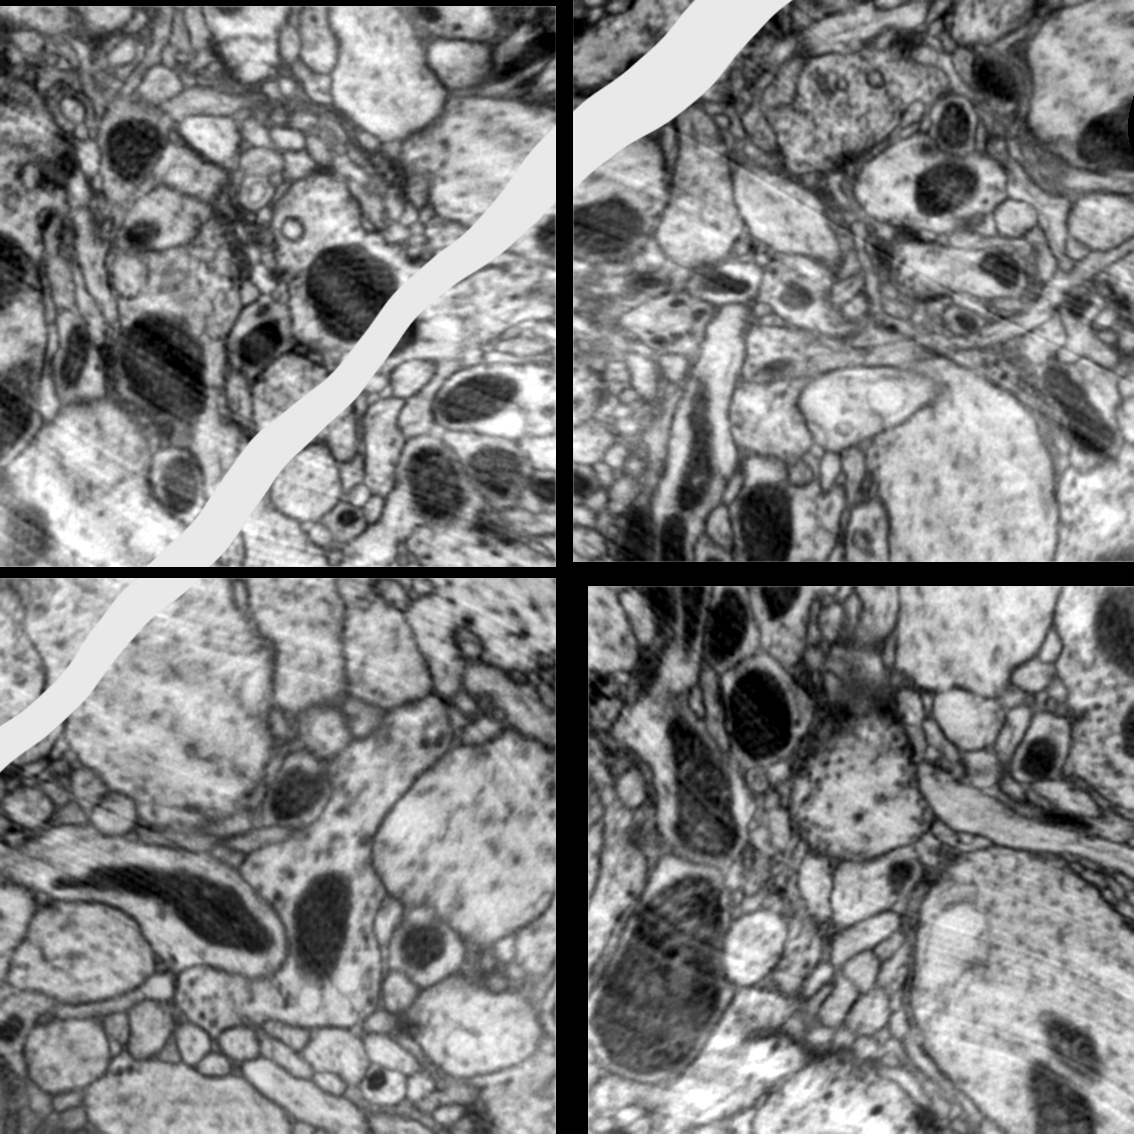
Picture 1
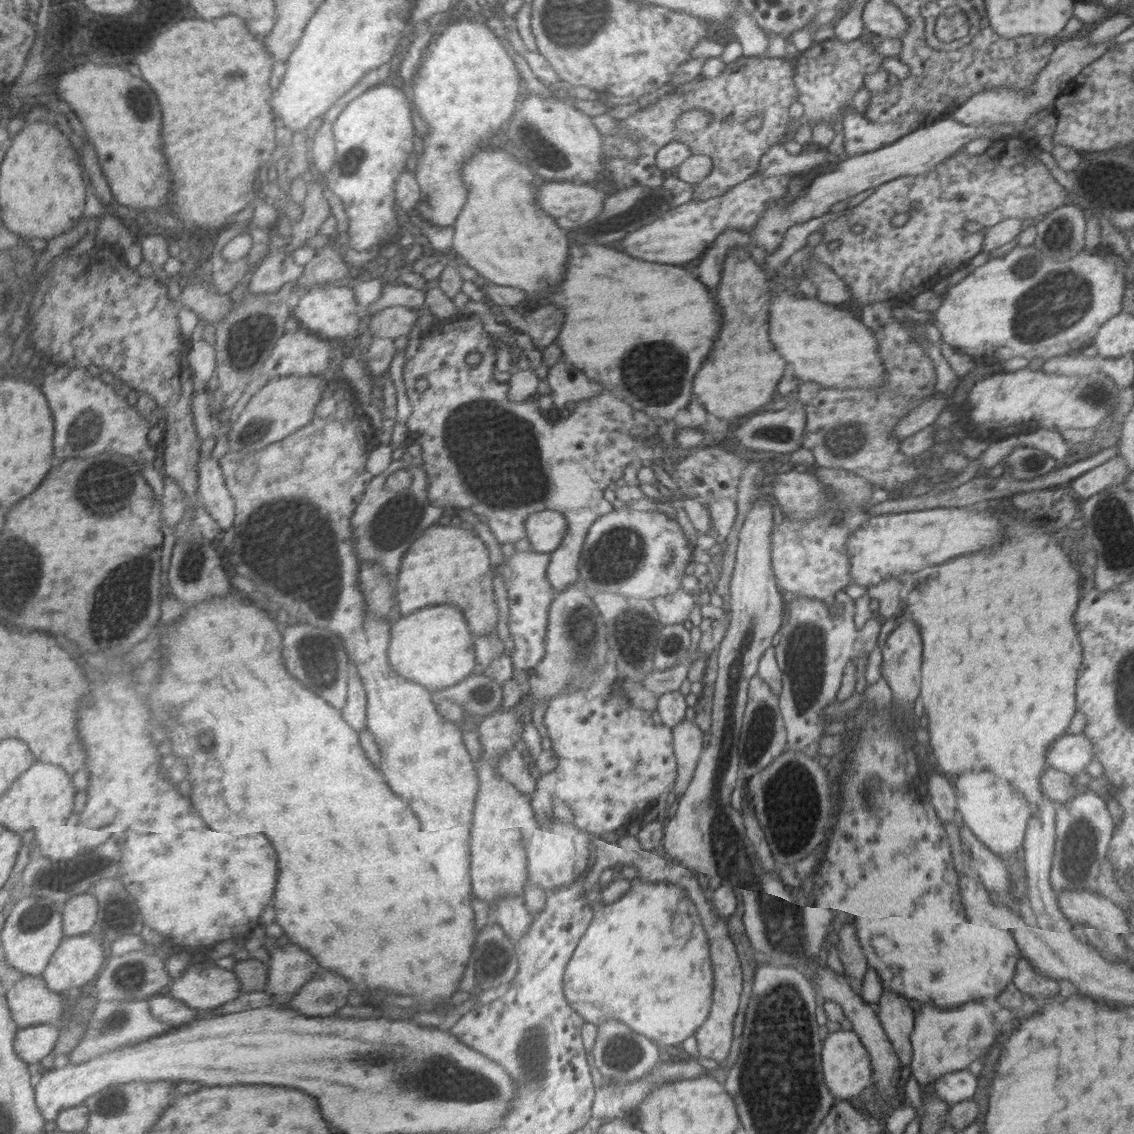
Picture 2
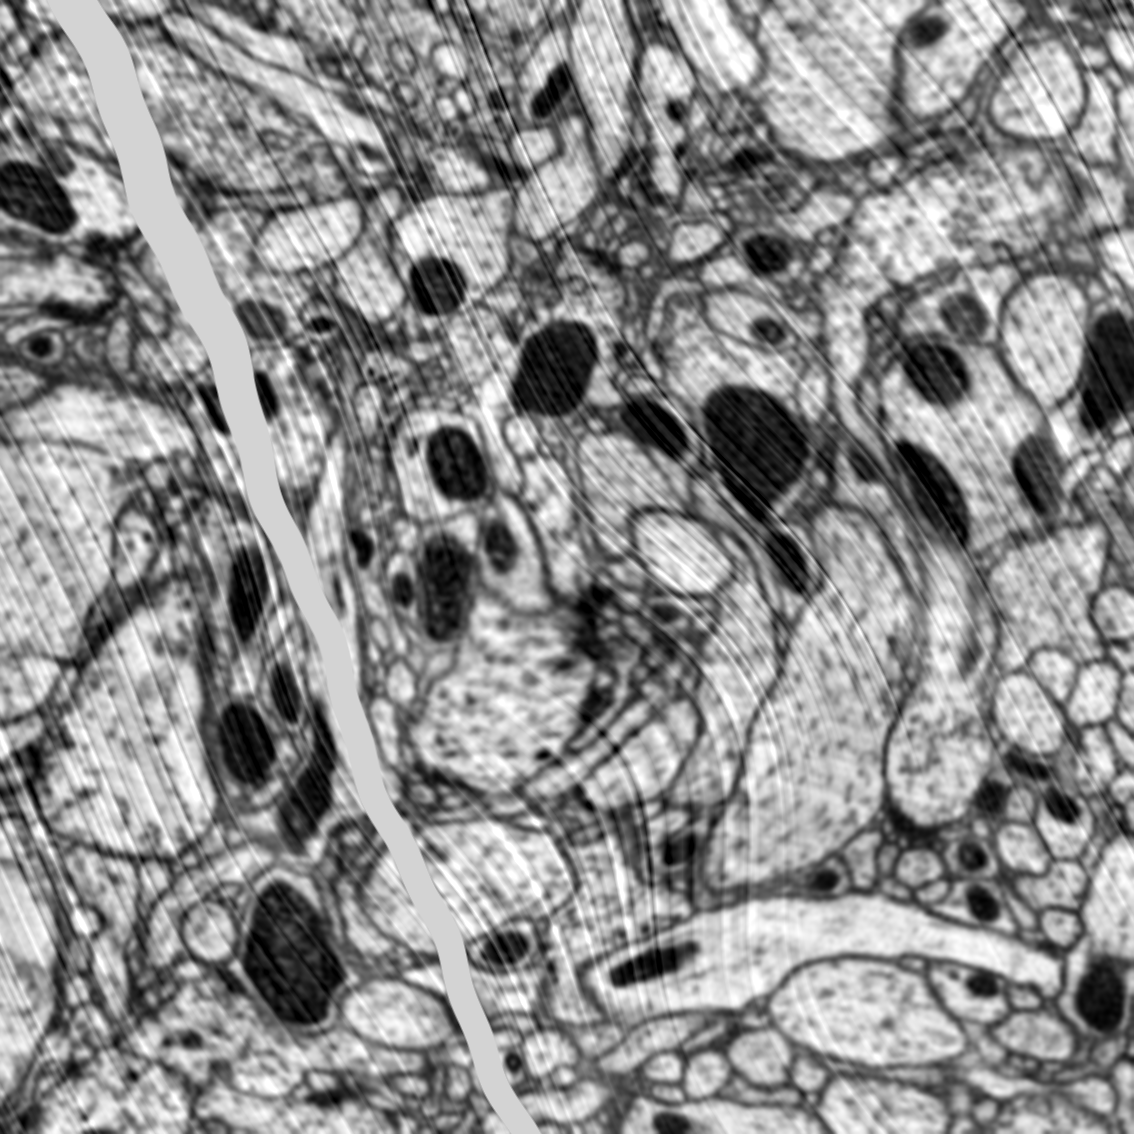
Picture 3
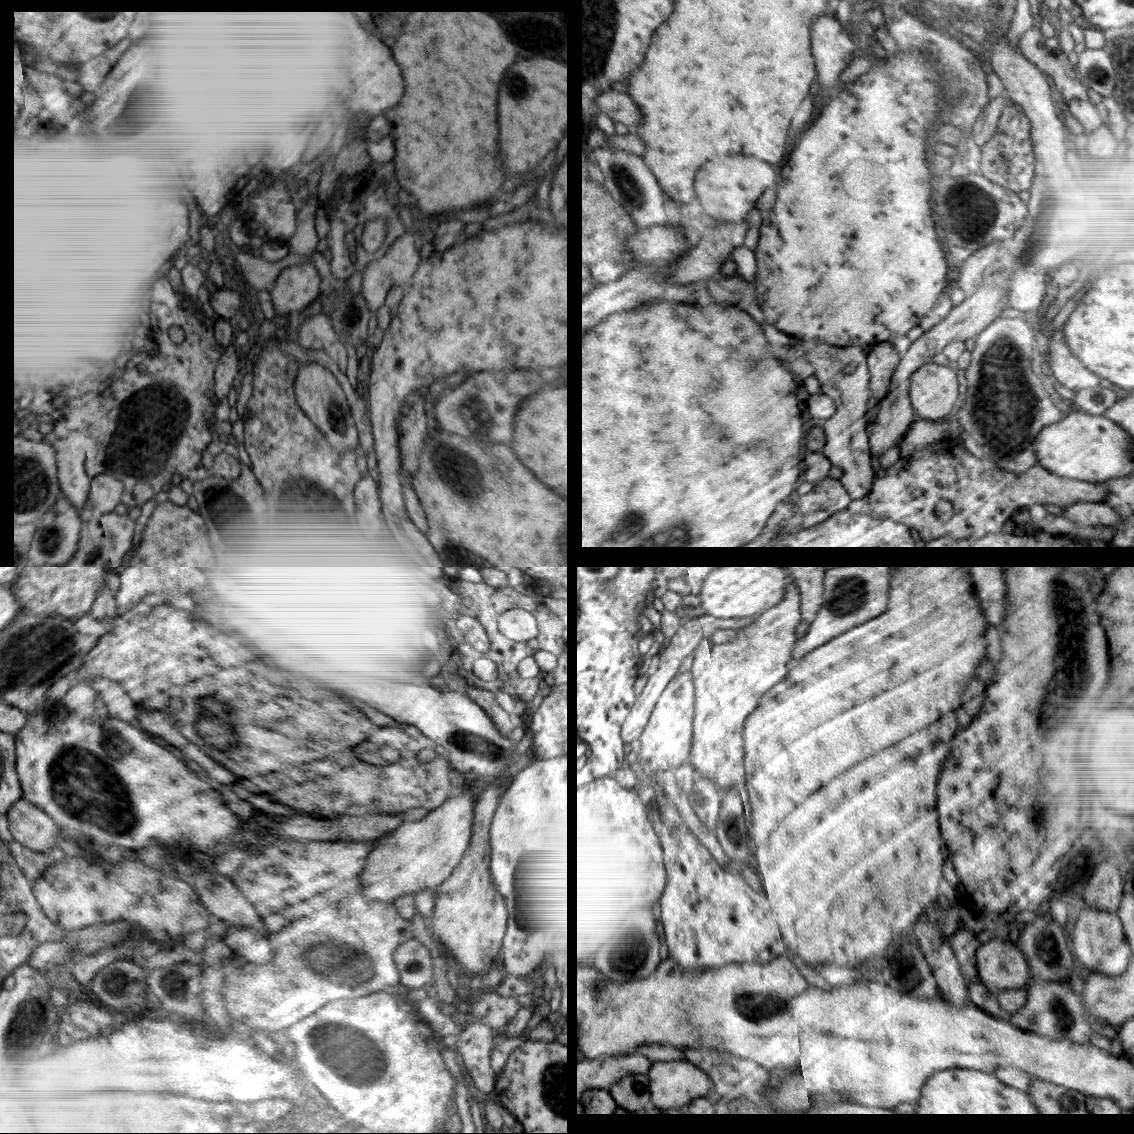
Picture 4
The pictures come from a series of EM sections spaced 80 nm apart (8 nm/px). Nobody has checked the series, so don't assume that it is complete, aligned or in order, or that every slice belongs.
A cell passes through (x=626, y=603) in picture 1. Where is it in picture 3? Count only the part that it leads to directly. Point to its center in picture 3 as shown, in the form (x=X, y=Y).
(x=383, y=714)

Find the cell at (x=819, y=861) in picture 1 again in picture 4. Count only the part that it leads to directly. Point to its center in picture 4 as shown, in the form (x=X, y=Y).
(x=882, y=359)

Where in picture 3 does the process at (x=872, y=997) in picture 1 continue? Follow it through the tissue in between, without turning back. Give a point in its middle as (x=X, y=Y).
(x=87, y=1024)

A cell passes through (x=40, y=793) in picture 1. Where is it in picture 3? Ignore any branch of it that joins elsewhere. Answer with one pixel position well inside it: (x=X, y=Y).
(x=917, y=868)

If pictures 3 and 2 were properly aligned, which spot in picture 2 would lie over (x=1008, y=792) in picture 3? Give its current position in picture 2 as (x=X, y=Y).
(x=93, y=900)

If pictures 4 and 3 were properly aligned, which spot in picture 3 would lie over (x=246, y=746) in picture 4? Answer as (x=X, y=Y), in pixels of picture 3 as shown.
(x=184, y=136)

